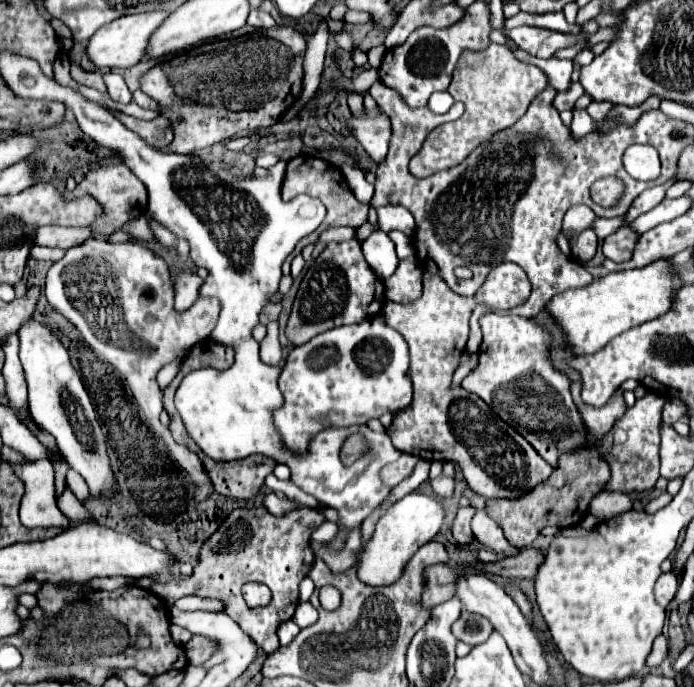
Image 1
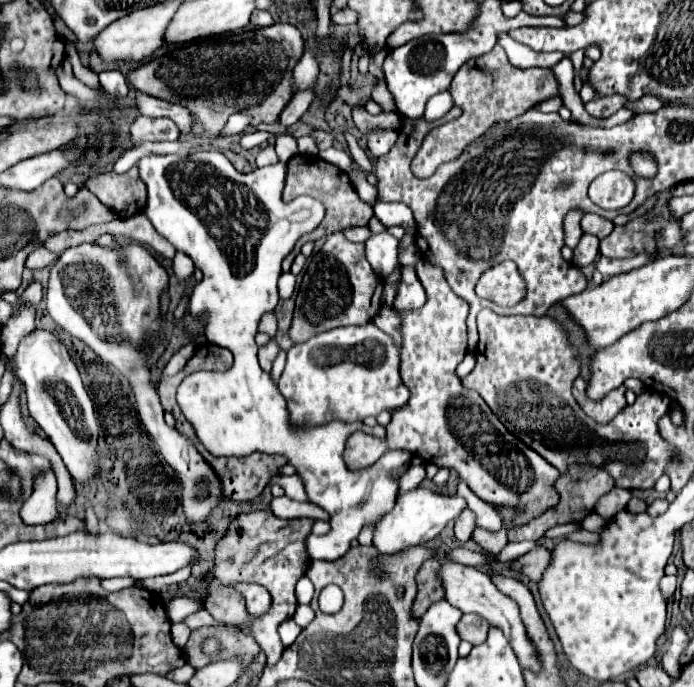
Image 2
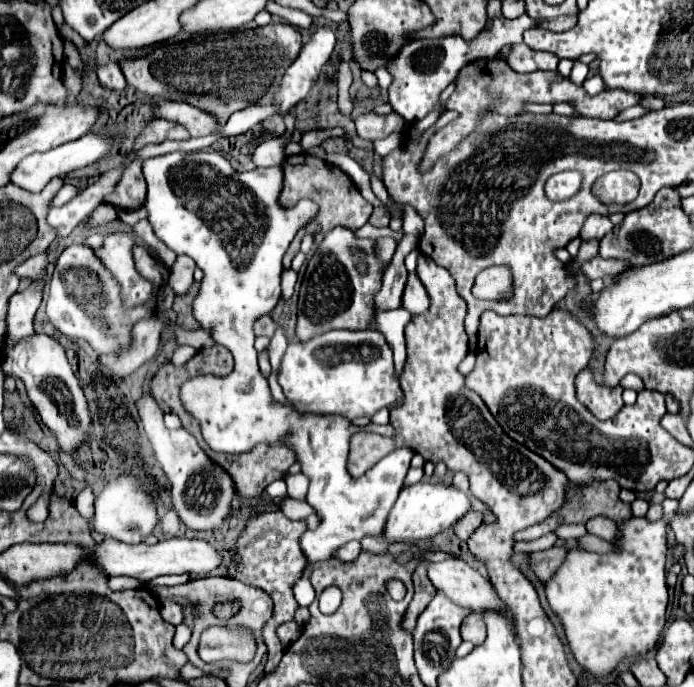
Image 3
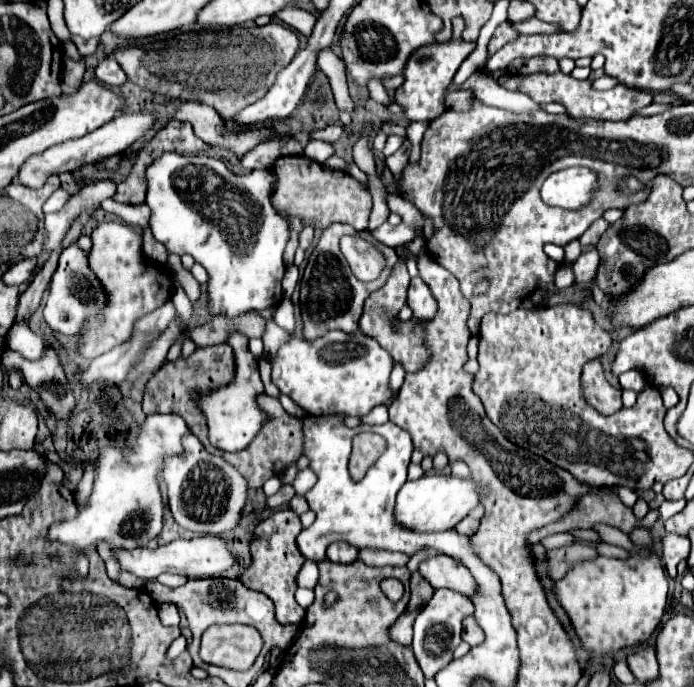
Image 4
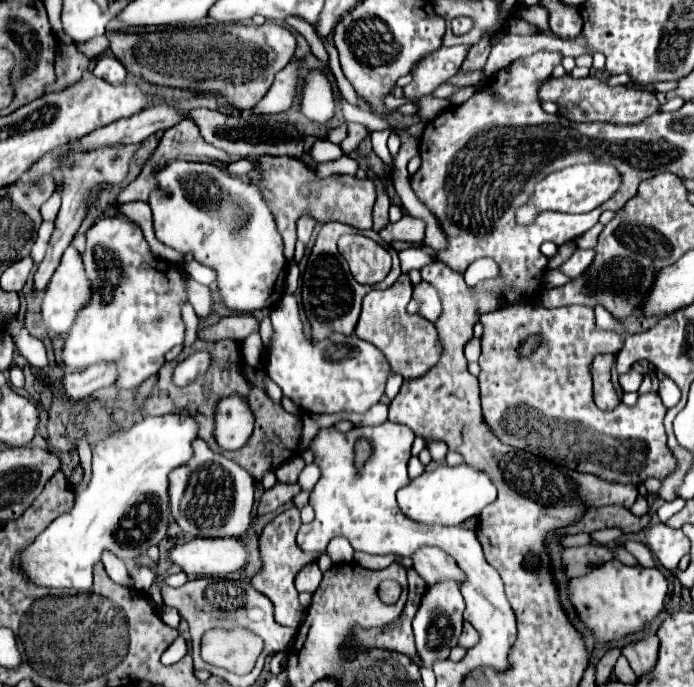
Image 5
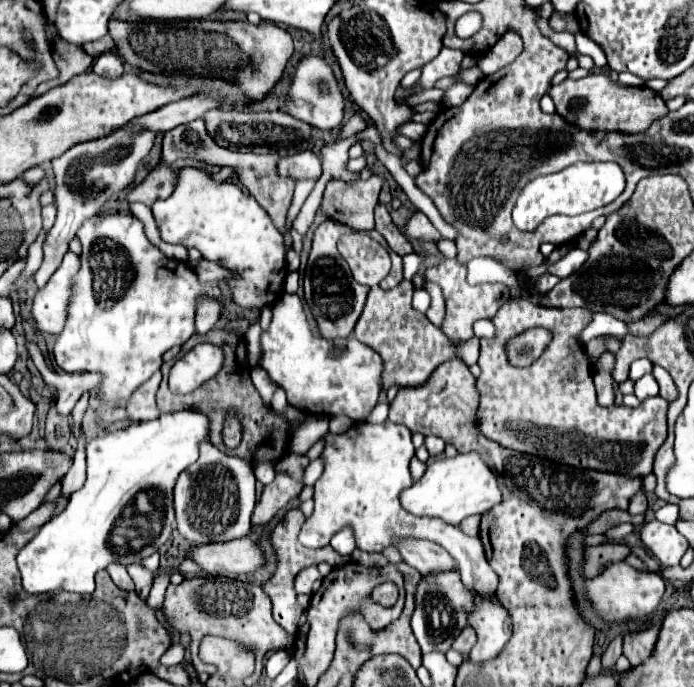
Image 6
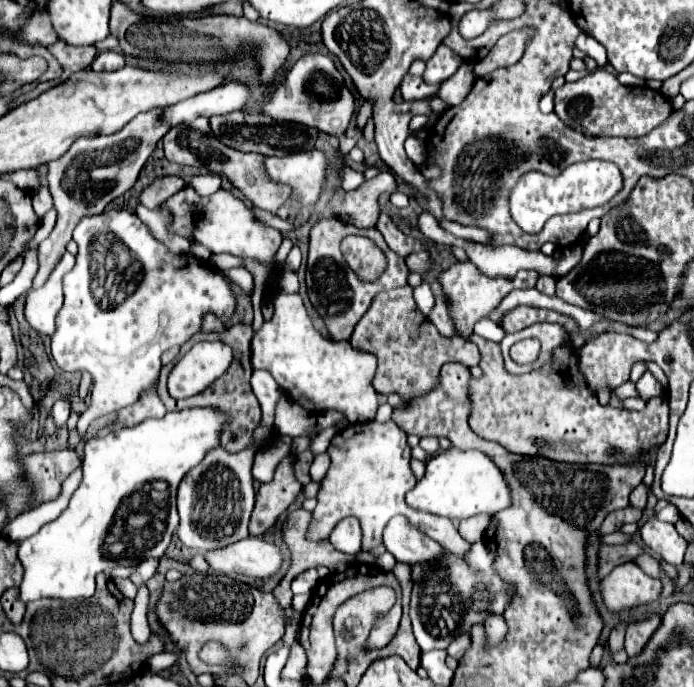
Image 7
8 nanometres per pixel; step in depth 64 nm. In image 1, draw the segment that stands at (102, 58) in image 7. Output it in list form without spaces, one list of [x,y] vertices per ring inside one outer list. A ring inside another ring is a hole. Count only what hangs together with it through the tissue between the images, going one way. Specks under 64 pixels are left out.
[[[108,72],[102,78],[104,78],[104,84],[106,84],[108,94],[110,94],[112,100],[124,102],[124,104],[128,104],[132,100],[132,94],[130,94],[130,90],[128,90],[128,86],[126,86],[126,82],[124,82],[124,78],[120,74]]]

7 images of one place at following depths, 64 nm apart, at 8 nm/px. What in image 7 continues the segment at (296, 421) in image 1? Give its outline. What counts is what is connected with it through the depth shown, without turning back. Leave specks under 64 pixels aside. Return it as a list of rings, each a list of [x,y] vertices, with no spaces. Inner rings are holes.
[[[278,294],[272,302],[272,320],[264,322],[252,340],[252,366],[268,370],[284,394],[310,412],[338,410],[346,414],[350,424],[374,420],[378,408],[378,396],[372,388],[376,356],[360,350],[356,352],[350,342],[322,336],[312,326],[298,294]]]

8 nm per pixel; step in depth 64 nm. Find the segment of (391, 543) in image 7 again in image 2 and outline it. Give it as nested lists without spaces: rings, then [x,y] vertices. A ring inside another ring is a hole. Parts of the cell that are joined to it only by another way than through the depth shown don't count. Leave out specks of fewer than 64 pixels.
[[[446,562],[438,568],[438,578],[442,582],[442,588],[444,588],[444,594],[446,594],[446,600],[460,608],[462,612],[474,612],[474,614],[480,614],[482,618],[486,618],[490,624],[496,624],[498,628],[504,630],[506,638],[510,640],[518,660],[520,660],[520,666],[522,668],[530,668],[530,670],[538,670],[540,668],[540,662],[536,660],[536,648],[530,644],[530,640],[526,638],[526,630],[524,630],[524,624],[520,620],[520,614],[518,614],[518,606],[512,604],[512,600],[508,596],[504,596],[490,580],[488,574],[472,568],[472,566],[464,566],[464,564],[456,564],[456,562]]]

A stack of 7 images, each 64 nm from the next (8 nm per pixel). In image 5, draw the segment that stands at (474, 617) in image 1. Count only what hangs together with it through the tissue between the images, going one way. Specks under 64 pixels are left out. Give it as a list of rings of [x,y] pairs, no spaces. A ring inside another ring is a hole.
[[[464,622],[464,630],[462,630],[462,636],[460,636],[460,640],[458,640],[458,646],[470,650],[478,640],[480,640],[480,636],[478,636],[478,632],[474,630],[474,626],[468,624],[468,622]]]

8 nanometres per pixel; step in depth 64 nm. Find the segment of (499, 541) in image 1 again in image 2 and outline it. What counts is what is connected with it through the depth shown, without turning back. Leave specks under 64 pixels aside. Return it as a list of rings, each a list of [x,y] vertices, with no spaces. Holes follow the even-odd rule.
[[[464,480],[458,482],[458,494],[460,494],[462,498],[466,498],[468,508],[478,516],[478,518],[476,518],[476,524],[478,524],[480,528],[486,528],[486,530],[500,530],[502,518],[500,518],[500,514],[496,512],[496,508],[490,506],[488,502],[482,502],[476,494],[472,494],[472,490],[468,488],[468,484],[466,484]]]

